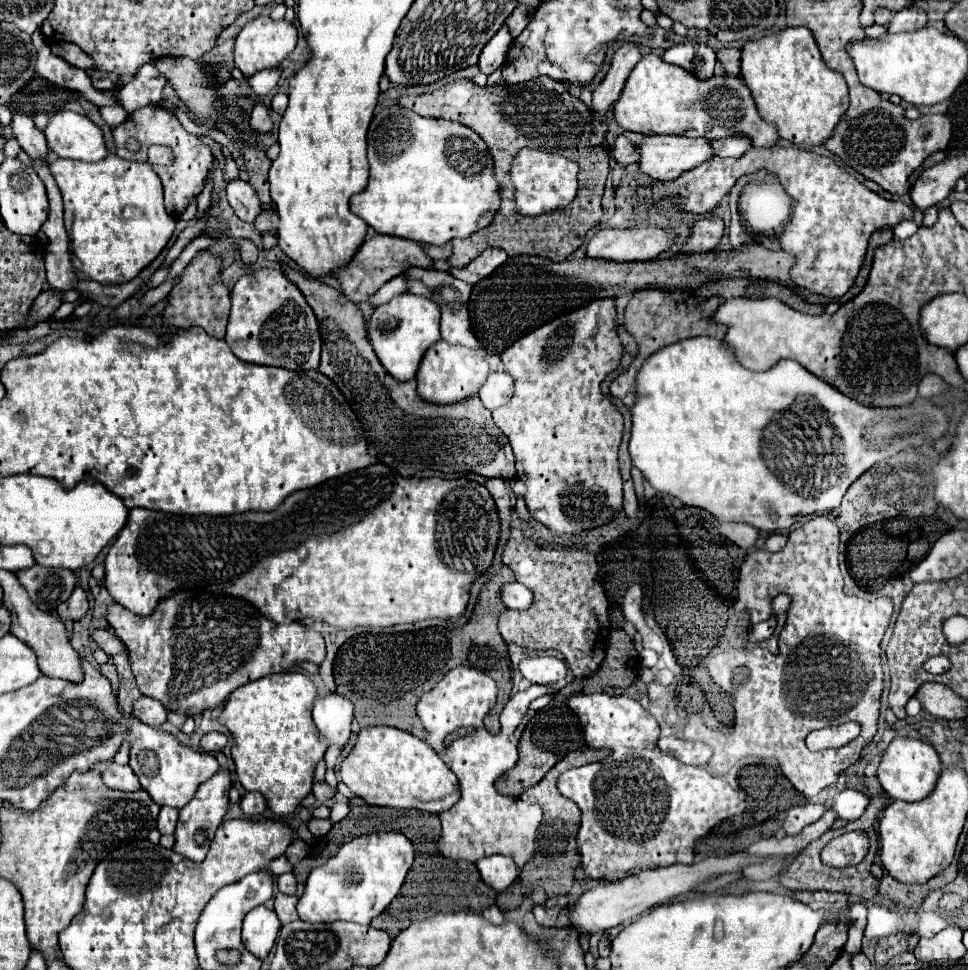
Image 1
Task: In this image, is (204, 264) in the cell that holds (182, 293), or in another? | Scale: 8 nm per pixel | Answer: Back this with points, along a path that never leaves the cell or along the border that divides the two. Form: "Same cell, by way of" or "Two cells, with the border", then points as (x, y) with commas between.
Same cell, by way of (186, 283)

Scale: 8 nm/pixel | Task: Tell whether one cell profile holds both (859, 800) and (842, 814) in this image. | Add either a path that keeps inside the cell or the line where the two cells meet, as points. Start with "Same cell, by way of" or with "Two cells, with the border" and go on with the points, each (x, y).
Same cell, by way of (846, 809)

